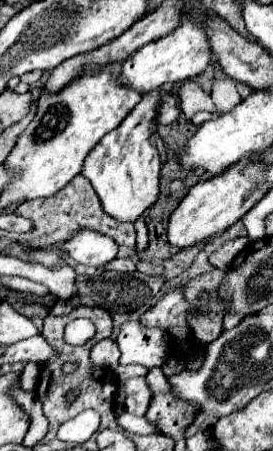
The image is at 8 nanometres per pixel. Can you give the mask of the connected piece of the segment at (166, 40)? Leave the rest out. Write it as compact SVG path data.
M185 21L173 33L161 37L159 41L147 43L139 51L135 51L123 63L121 73L119 73L119 83L145 95L163 85L181 83L181 81L187 81L187 79L203 73L207 69L207 65L211 63L211 59L213 59L213 55L209 51L209 37L205 31L205 23L203 21Z

